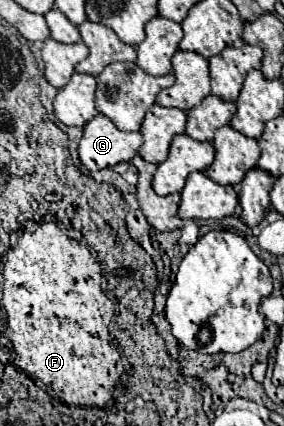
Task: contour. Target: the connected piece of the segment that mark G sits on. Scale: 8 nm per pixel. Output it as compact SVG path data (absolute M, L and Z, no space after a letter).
M97 115L83 127L77 153L81 163L93 173L121 161L131 161L137 155L137 147L141 147L139 131L123 133L111 119Z

